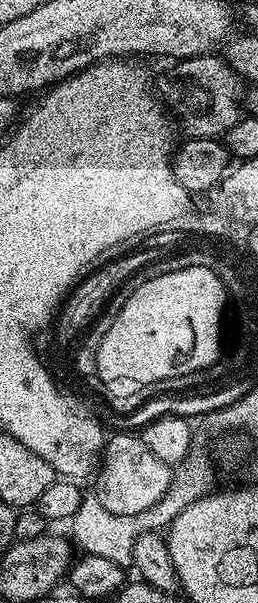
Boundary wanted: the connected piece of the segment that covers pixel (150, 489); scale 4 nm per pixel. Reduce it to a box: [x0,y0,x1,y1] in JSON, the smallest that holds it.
[94,432,174,515]

